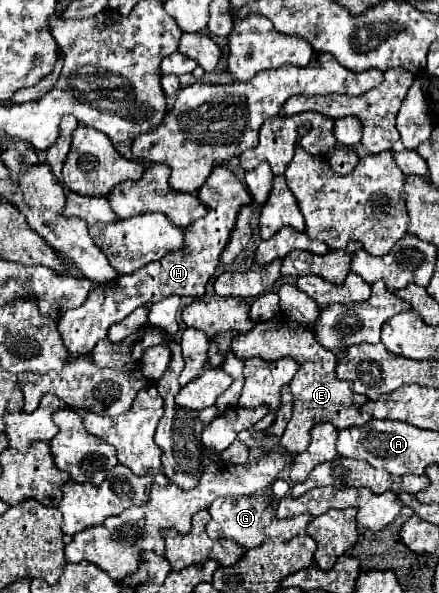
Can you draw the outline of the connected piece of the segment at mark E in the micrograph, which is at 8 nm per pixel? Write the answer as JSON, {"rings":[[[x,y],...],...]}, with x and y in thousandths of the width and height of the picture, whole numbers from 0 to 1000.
{"rings":[[[629,530],[624,536],[615,536],[606,543],[579,546],[574,560],[533,567],[524,587],[547,607],[588,600],[597,607],[624,610],[624,607],[638,607],[638,600],[656,600],[679,610],[683,627],[674,627],[674,634],[665,641],[665,671],[670,671],[665,705],[656,712],[647,732],[638,735],[638,749],[651,762],[665,762],[665,766],[692,762],[692,755],[702,755],[702,749],[706,749],[706,722],[729,712],[752,712],[774,725],[774,722],[820,718],[843,708],[843,702],[829,702],[820,695],[820,681],[829,681],[838,671],[802,661],[793,644],[765,641],[765,634],[761,634],[765,600],[720,577],[706,553],[661,540],[656,533]]]}

